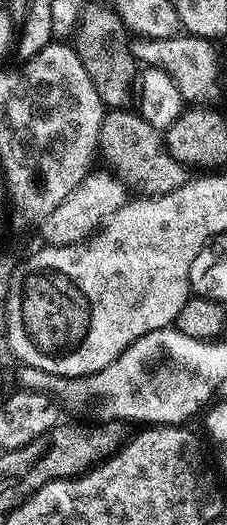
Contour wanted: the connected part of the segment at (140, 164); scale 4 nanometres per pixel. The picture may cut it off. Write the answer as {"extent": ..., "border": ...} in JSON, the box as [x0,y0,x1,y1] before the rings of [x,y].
{"extent":[98,108,191,188],"border":[[[113,108],[104,113],[98,149],[118,173],[123,172],[129,179],[151,186],[149,188],[179,187],[191,176],[188,167],[168,152],[164,133],[140,113],[129,112],[127,108]]]}

